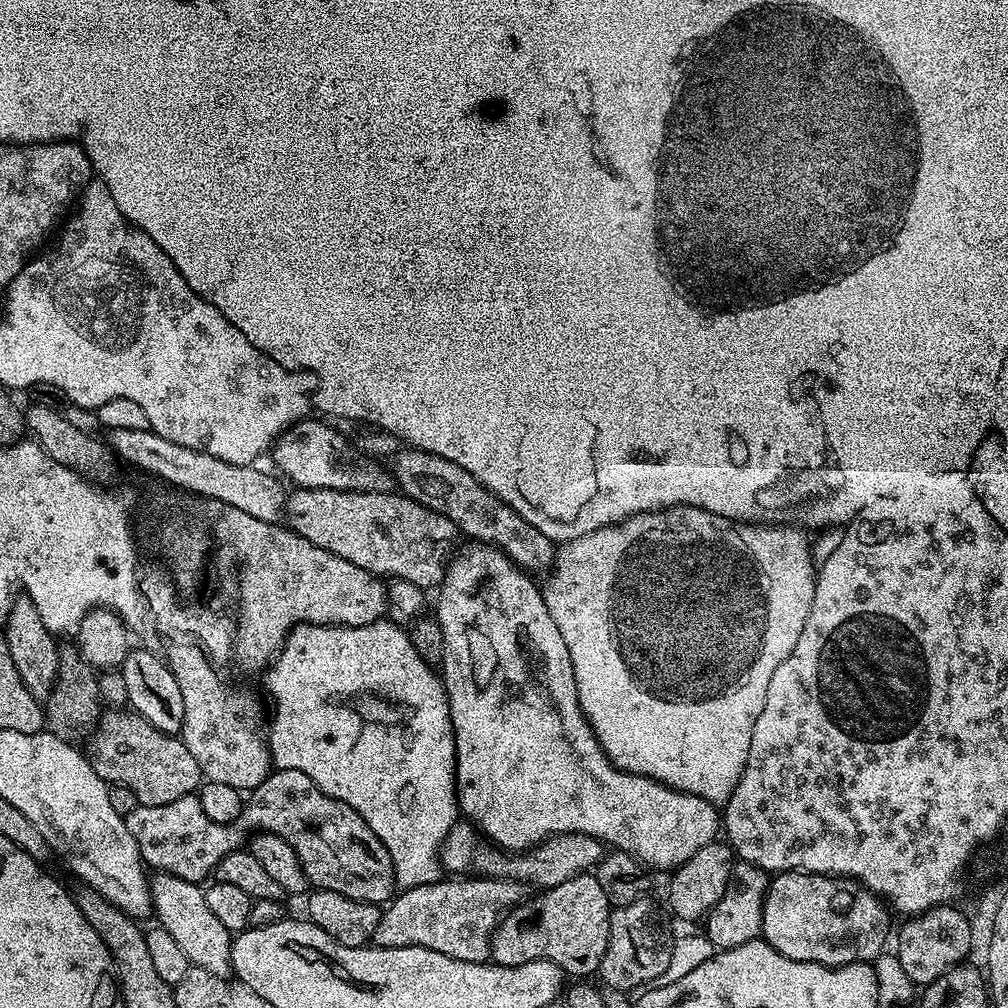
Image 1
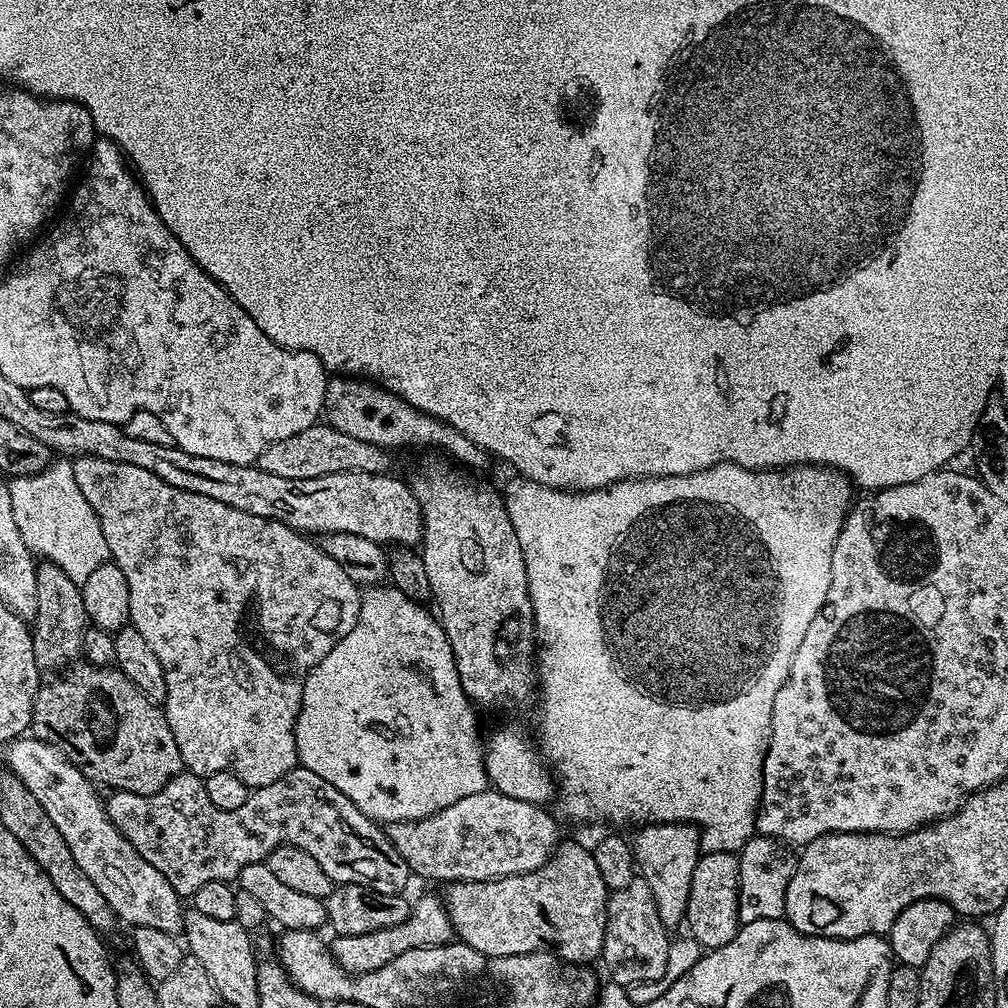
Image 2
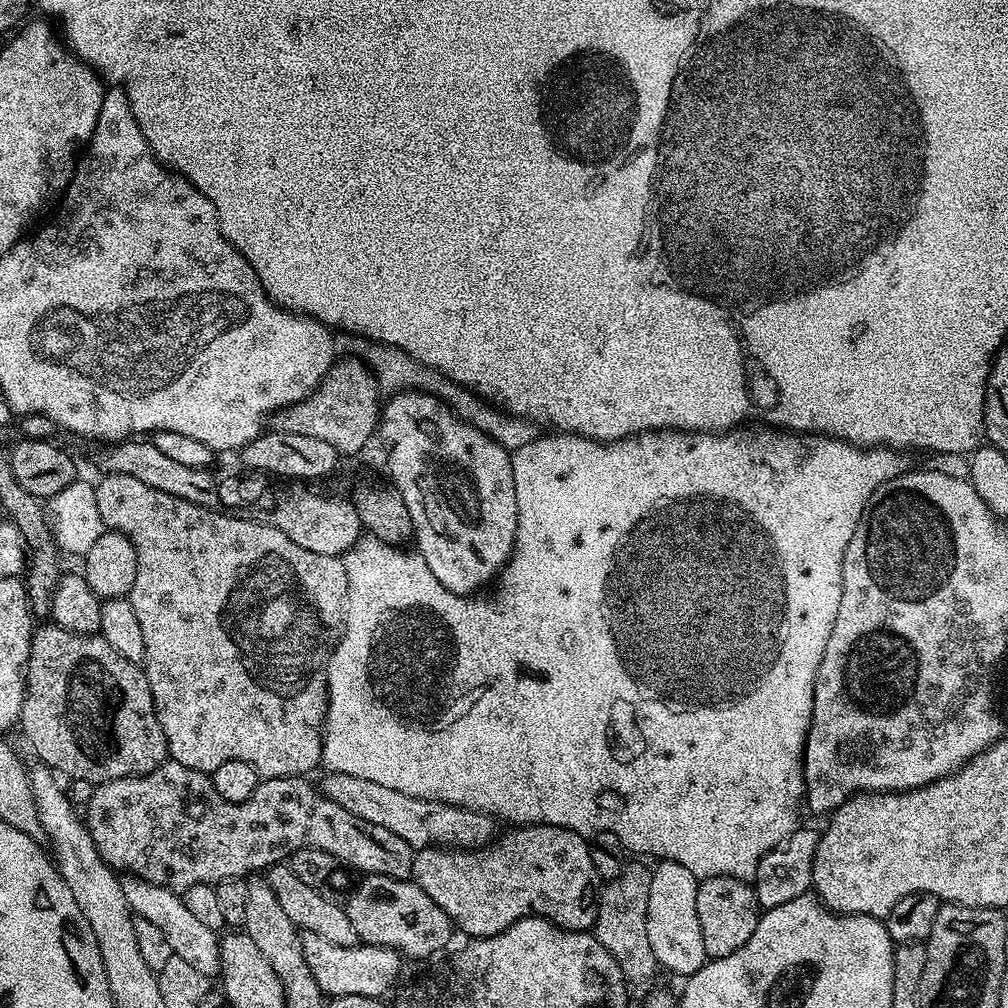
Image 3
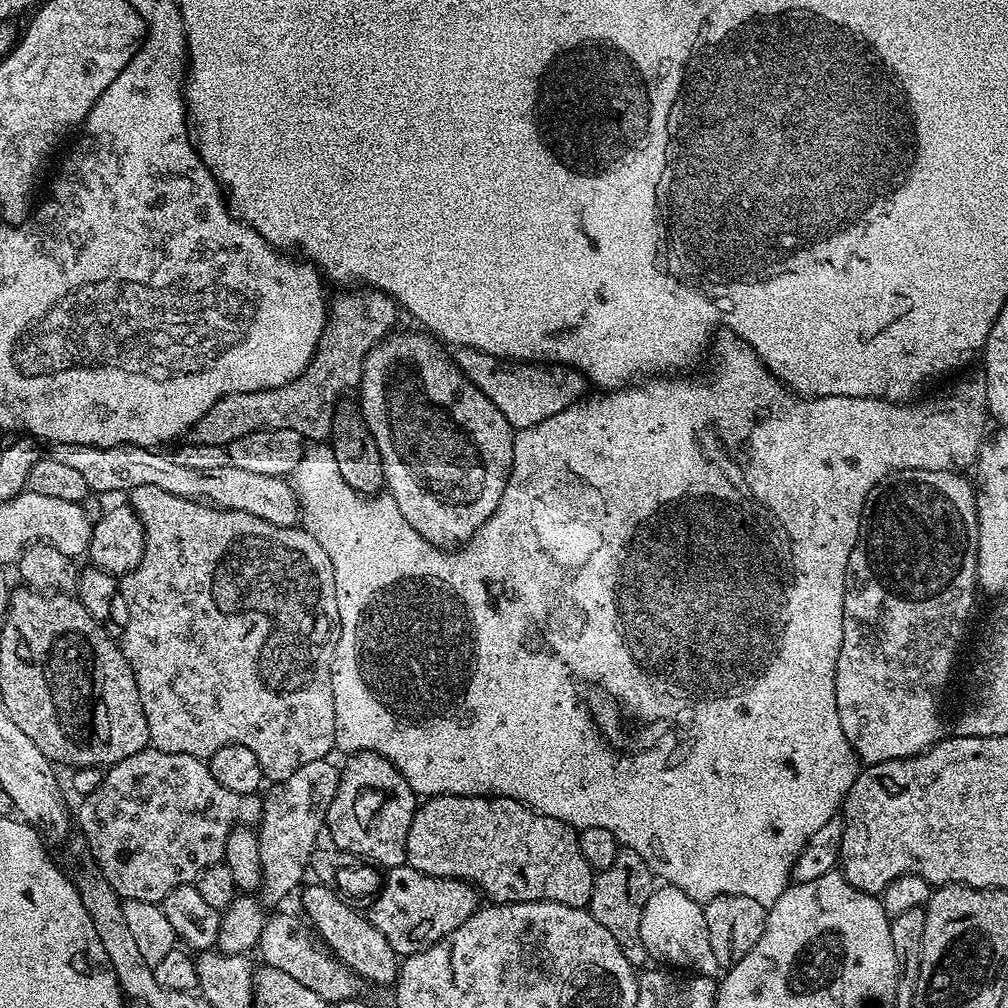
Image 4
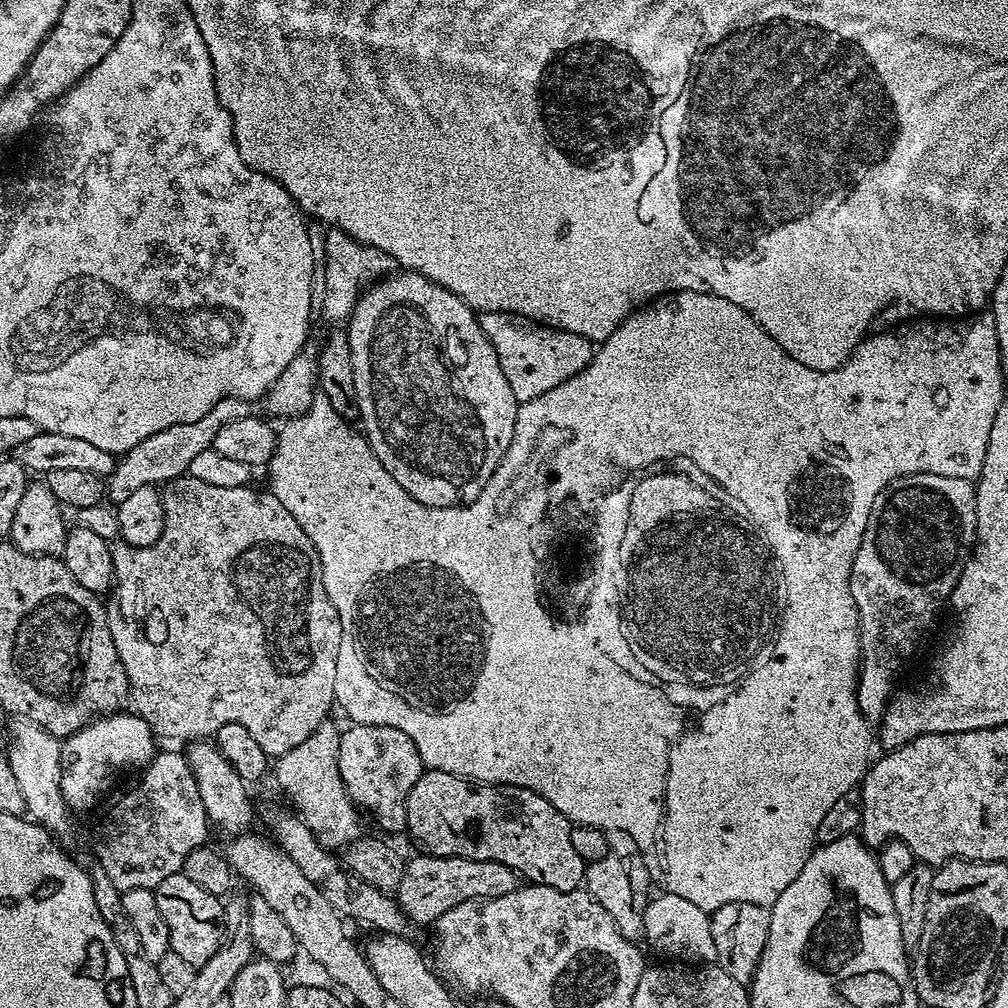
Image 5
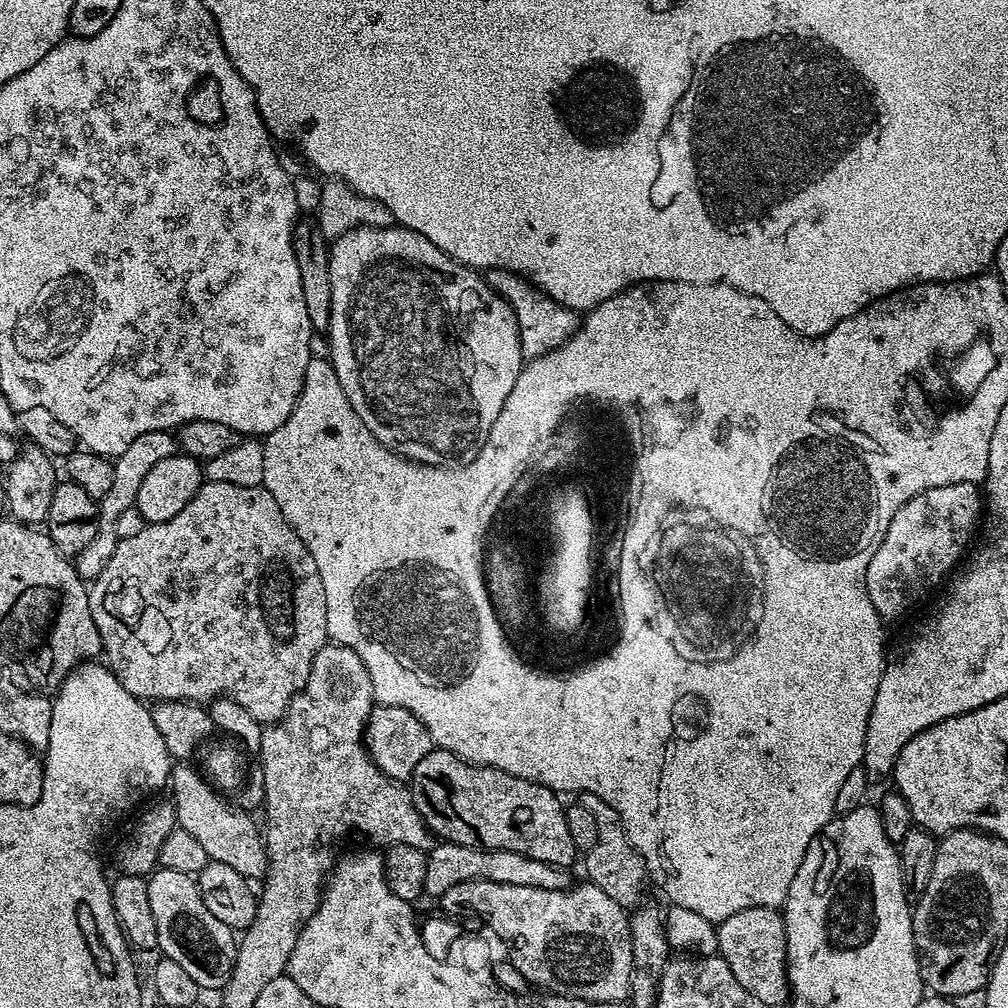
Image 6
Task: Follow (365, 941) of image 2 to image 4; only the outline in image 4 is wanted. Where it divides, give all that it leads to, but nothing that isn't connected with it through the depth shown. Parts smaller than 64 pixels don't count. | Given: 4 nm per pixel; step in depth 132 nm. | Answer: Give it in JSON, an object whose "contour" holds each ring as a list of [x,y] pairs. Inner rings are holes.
{"contour":[[[276,912],[265,919],[258,945],[258,953],[260,952],[261,958],[264,959],[261,961],[269,968],[277,968],[290,974],[294,982],[302,982],[306,990],[314,990],[314,994],[328,1001],[329,1005],[335,1006],[340,1000],[359,997],[361,978],[327,948],[321,946],[313,929],[297,916],[292,912]]]}

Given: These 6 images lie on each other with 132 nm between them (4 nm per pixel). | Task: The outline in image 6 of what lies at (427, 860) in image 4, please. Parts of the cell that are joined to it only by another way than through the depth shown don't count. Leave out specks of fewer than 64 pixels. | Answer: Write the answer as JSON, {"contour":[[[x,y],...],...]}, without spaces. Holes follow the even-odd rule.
{"contour":[[[433,747],[426,758],[414,766],[410,791],[418,814],[432,835],[441,841],[475,848],[514,850],[518,854],[526,854],[526,858],[534,858],[559,868],[568,868],[571,860],[578,856],[574,838],[570,838],[570,830],[566,826],[565,805],[560,804],[561,797],[538,782],[518,778],[506,770],[488,768],[485,764],[467,764],[453,752]]]}

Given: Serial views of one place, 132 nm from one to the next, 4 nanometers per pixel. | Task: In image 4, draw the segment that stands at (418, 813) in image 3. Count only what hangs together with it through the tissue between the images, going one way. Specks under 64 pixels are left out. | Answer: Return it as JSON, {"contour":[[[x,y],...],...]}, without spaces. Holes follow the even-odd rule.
{"contour":[[[325,758],[306,762],[306,766],[294,770],[290,778],[275,781],[269,787],[272,789],[263,793],[264,809],[258,825],[258,854],[262,856],[258,892],[268,904],[292,891],[295,893],[305,883],[304,872],[306,876],[306,869],[312,863],[312,851],[318,846],[316,839],[325,831],[330,802],[334,802],[340,785],[340,768],[330,761]]]}

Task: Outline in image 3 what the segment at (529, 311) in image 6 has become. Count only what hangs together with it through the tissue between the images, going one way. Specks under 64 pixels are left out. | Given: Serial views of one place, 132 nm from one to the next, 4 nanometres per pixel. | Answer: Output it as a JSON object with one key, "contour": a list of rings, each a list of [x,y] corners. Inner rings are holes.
{"contour":[[[337,331],[333,335],[332,345],[336,351],[356,357],[371,368],[381,391],[388,394],[406,389],[428,392],[446,403],[461,420],[474,425],[476,429],[482,430],[492,440],[498,441],[501,449],[505,451],[516,451],[536,437],[535,430],[530,429],[533,427],[526,420],[521,417],[510,417],[507,413],[500,412],[498,408],[481,399],[471,389],[457,386],[455,381],[449,381],[447,376],[434,370],[433,367],[426,367],[421,360],[417,360],[406,351],[398,350],[397,347],[386,343],[370,341],[362,335],[342,331]]]}

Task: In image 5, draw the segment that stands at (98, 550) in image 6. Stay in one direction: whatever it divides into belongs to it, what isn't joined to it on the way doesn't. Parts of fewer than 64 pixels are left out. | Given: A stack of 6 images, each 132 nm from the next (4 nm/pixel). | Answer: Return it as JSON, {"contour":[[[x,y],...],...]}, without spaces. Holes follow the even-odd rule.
{"contour":[[[231,396],[218,402],[210,410],[210,414],[202,414],[198,422],[182,422],[178,426],[166,426],[166,430],[158,430],[158,434],[150,434],[150,438],[138,442],[130,451],[123,453],[116,461],[116,468],[106,480],[106,496],[113,505],[120,505],[134,494],[134,490],[147,484],[163,486],[170,480],[176,480],[185,475],[194,462],[197,454],[211,448],[214,434],[226,426],[226,422],[234,422],[238,418],[246,418],[250,414],[250,404],[247,400],[239,400]]]}

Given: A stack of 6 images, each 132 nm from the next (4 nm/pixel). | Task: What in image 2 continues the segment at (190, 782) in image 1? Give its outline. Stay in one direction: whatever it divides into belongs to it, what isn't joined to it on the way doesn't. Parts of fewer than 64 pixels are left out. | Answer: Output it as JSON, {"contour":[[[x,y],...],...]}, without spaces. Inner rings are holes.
{"contour":[[[76,662],[70,670],[52,679],[56,678],[49,684],[48,681],[41,683],[34,702],[30,732],[35,739],[46,742],[63,754],[74,767],[82,770],[86,779],[97,786],[105,784],[108,790],[149,796],[180,775],[184,763],[178,754],[174,734],[170,734],[163,707],[157,701],[146,698],[146,694],[142,694],[142,690],[138,690],[138,686],[134,686],[119,667],[103,668],[97,664]]]}

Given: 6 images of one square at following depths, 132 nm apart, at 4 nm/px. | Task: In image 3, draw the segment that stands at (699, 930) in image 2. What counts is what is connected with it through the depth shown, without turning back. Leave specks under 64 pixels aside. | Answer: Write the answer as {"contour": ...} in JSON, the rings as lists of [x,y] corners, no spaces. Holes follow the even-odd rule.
{"contour":[[[715,876],[698,883],[698,926],[702,926],[702,942],[706,942],[709,957],[734,954],[738,946],[746,946],[746,938],[754,934],[761,914],[756,889],[749,881]]]}

